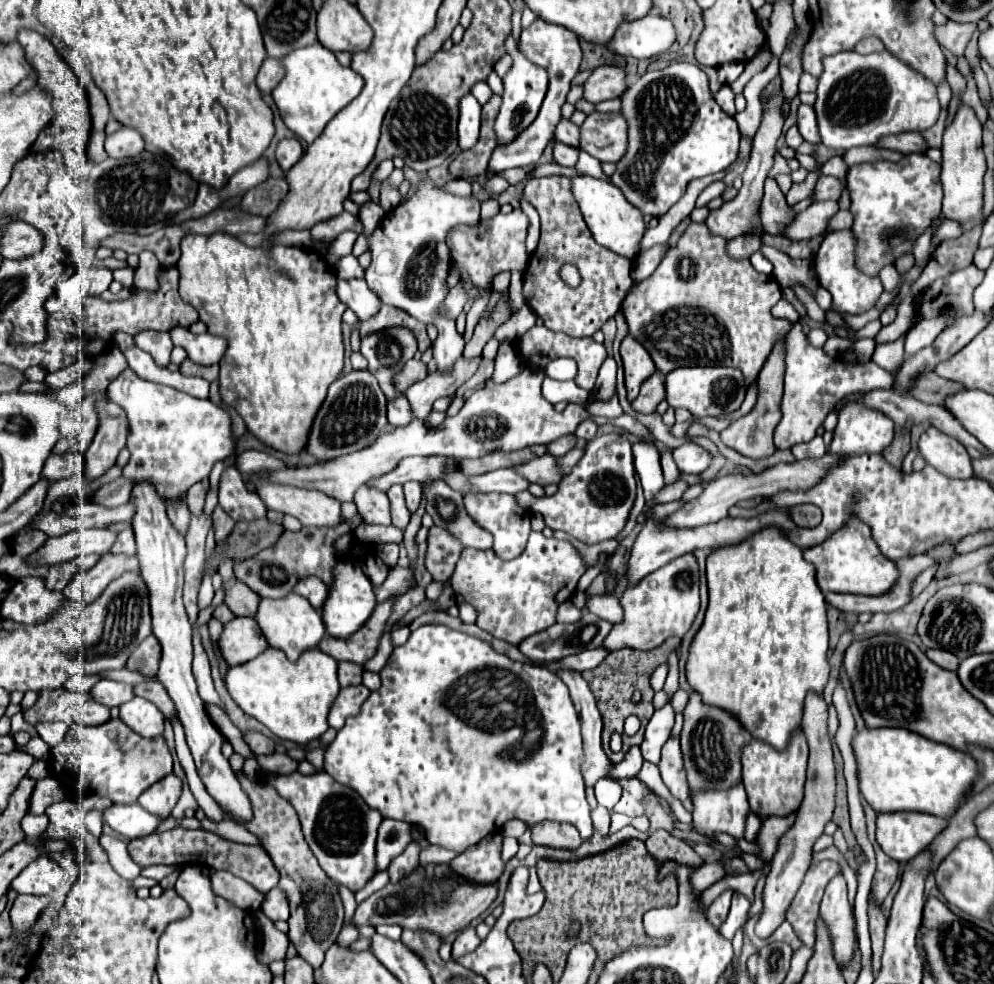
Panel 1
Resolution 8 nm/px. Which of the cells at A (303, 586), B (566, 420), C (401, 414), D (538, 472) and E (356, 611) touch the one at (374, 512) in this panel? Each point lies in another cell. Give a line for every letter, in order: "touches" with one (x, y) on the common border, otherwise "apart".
A: apart
B: touches (357, 490)
C: apart
D: apart
E: apart

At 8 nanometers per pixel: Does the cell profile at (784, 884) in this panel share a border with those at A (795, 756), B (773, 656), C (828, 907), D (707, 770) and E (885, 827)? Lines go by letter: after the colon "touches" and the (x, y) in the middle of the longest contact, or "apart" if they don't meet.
A: touches (804, 785)
B: touches (804, 701)
C: apart
D: apart
E: apart

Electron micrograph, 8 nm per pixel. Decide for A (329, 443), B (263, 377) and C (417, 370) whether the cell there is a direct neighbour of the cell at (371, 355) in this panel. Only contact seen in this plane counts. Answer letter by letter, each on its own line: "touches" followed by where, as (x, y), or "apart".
A: touches (378, 382)
B: apart
C: touches (397, 372)

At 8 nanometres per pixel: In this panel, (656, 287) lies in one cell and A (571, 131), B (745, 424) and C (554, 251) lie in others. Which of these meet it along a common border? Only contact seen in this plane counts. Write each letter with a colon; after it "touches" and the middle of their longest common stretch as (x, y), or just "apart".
A: apart
B: touches (767, 358)
C: touches (626, 295)

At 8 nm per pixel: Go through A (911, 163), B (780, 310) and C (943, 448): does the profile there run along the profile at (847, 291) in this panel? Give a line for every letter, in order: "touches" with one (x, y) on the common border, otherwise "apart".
A: touches (855, 256)
B: apart
C: apart

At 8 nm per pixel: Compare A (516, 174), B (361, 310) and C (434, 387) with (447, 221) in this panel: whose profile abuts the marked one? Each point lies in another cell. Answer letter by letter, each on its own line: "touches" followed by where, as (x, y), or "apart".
A: apart
B: touches (371, 290)
C: touches (452, 367)

